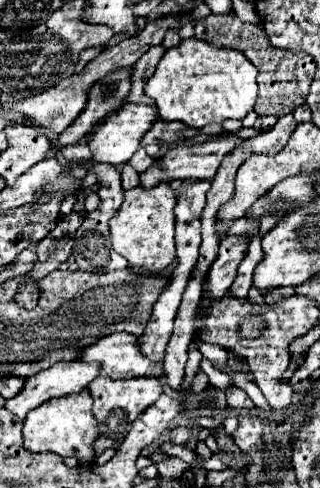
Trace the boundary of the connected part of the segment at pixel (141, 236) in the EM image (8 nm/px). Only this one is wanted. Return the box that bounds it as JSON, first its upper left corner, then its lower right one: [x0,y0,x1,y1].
[109,184,177,272]

